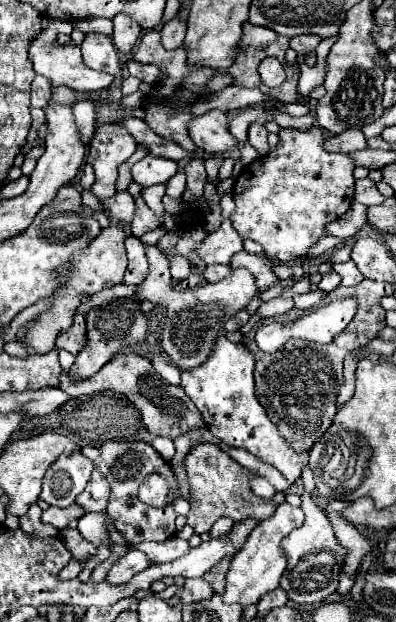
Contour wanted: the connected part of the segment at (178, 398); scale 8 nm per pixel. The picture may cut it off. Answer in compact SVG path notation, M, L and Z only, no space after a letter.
M135 353L119 354L112 361L104 365L95 375L87 379L72 379L69 371L60 373L60 389L72 397L102 393L102 391L116 391L124 393L134 407L142 413L142 421L152 435L162 435L168 439L176 439L178 435L186 435L196 429L204 429L204 419L192 399L184 393L182 387L170 385L160 373L154 371L148 359L138 357Z

